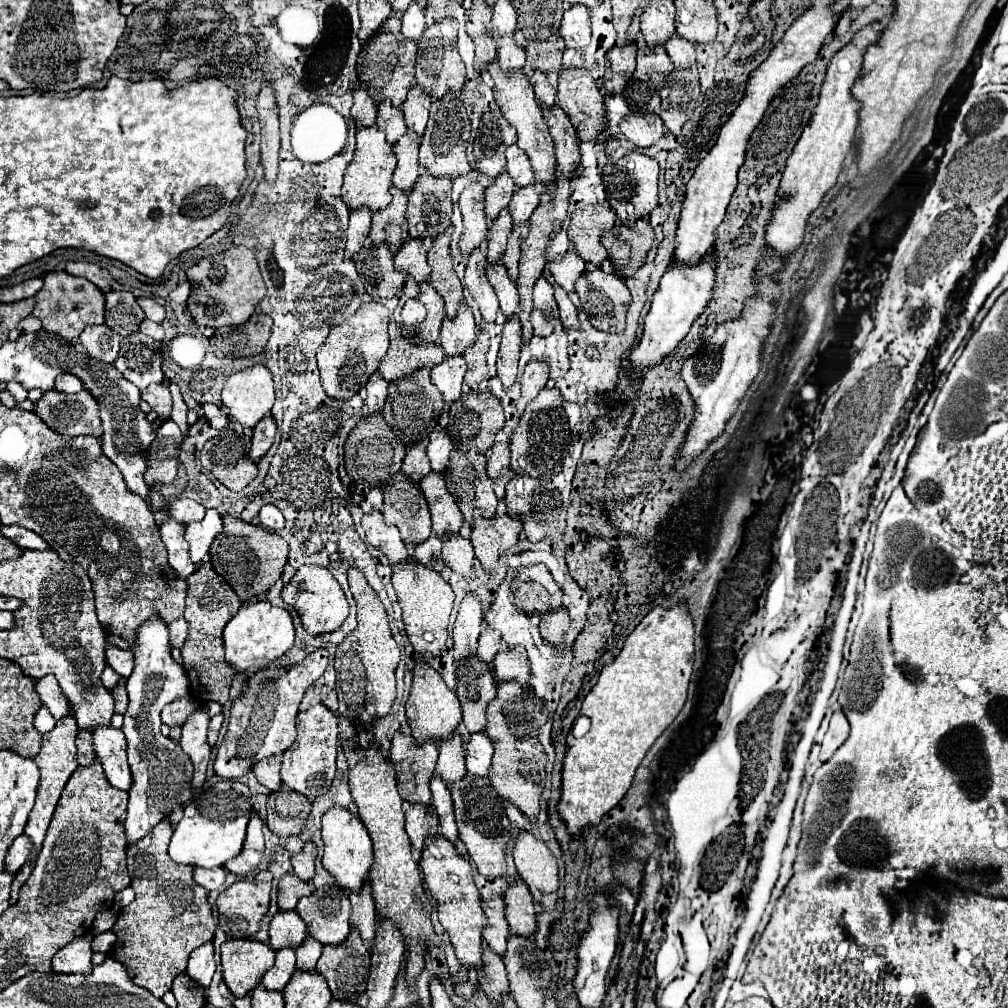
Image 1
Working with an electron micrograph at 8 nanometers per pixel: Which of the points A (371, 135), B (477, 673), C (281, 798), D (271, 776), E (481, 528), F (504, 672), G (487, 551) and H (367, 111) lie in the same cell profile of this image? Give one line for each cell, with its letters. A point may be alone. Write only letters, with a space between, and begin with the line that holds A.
A
B
C
D
E G
F
H

